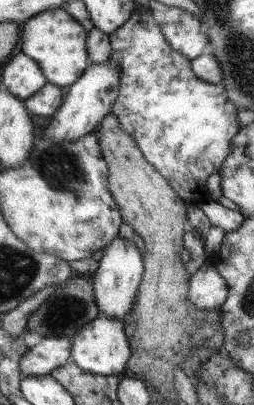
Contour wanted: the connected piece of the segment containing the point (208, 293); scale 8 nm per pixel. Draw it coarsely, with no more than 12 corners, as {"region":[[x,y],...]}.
{"region":[[208,261],[188,281],[199,309],[218,310],[228,285]]}

